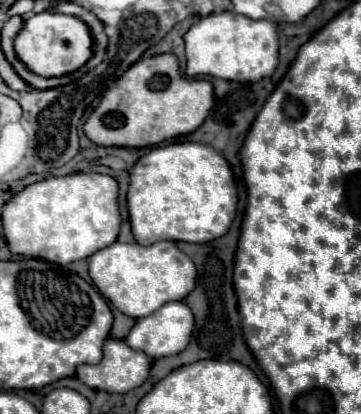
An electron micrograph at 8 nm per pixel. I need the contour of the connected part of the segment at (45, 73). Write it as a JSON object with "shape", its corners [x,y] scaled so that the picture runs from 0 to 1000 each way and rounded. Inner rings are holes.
{"shape":[[[100,31],[66,51],[66,65],[44,85],[39,118],[50,143],[111,186],[172,186],[222,167],[255,138],[255,85],[233,51],[205,36],[166,31]]]}

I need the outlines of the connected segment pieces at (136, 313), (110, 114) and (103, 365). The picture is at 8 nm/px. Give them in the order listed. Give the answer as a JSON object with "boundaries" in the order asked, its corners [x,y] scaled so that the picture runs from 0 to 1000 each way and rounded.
{"boundaries":[[[[321,582],[316,592],[244,621],[249,674],[283,717],[294,717],[343,761],[371,771],[421,761],[465,727],[504,727],[537,698],[532,674],[543,674],[543,650],[532,645],[537,640],[526,621],[504,611],[482,582],[438,582],[410,597]]],[[[476,128],[427,133],[410,143],[388,143],[371,152],[310,215],[299,215],[277,244],[277,254],[255,268],[244,292],[233,297],[233,321],[244,336],[255,336],[266,350],[288,355],[416,355],[432,345],[449,345],[460,336],[482,336],[499,326],[521,326],[543,316],[565,287],[576,283],[582,263],[593,254],[593,220],[587,200],[571,191],[521,191],[499,181],[493,143]]],[[[299,814],[283,872],[271,882],[222,882],[211,891],[211,911],[255,940],[355,949],[404,920],[416,882],[416,862],[349,838],[338,819]]]]}

